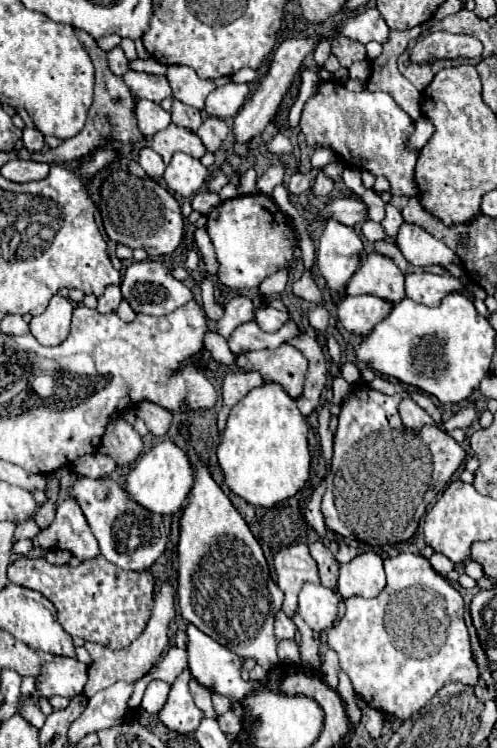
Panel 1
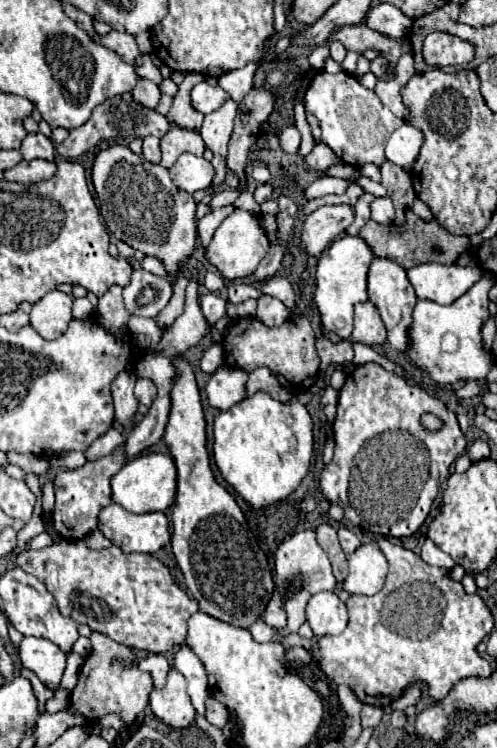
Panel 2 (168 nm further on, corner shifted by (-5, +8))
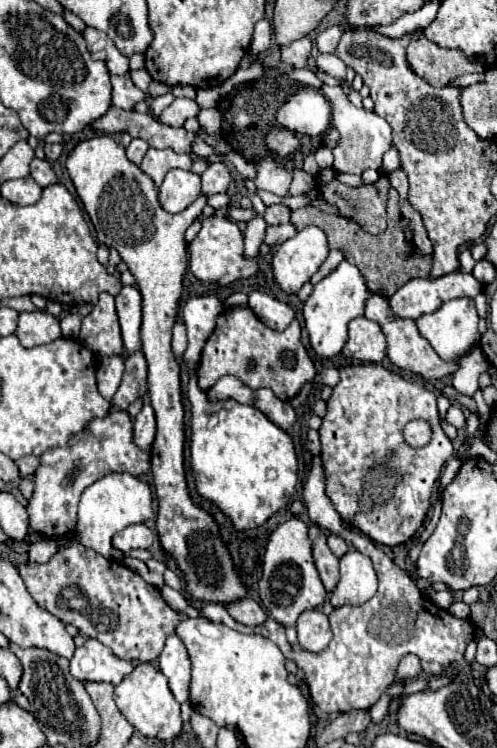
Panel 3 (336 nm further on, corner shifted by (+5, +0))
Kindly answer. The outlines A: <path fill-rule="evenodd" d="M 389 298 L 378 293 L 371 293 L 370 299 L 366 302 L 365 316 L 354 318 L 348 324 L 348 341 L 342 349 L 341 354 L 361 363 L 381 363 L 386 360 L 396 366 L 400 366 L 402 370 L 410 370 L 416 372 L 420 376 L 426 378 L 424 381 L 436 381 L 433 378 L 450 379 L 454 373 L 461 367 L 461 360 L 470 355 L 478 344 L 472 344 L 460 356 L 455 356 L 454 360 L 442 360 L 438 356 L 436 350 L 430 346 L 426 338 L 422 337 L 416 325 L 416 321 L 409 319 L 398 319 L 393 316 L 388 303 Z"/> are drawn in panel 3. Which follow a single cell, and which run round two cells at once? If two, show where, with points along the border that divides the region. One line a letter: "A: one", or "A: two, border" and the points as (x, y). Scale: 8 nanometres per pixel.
A: two, border (364, 316), (372, 319), (385, 336), (387, 359)

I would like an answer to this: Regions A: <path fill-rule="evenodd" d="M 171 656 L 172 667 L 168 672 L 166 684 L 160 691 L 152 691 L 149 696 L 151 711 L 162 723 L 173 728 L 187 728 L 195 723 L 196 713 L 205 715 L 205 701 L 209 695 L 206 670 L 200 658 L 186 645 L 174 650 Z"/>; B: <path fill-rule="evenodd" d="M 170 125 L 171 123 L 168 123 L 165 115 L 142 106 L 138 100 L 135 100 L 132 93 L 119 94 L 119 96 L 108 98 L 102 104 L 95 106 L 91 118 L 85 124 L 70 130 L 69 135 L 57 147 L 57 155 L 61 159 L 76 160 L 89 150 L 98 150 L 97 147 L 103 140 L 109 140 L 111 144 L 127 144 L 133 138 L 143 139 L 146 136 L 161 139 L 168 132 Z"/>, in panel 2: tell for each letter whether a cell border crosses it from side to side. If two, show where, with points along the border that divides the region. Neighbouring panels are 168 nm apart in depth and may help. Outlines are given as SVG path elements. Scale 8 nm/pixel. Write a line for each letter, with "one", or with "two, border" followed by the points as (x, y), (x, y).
A: two, border (172, 665), (186, 681), (186, 691), (196, 712)
B: one

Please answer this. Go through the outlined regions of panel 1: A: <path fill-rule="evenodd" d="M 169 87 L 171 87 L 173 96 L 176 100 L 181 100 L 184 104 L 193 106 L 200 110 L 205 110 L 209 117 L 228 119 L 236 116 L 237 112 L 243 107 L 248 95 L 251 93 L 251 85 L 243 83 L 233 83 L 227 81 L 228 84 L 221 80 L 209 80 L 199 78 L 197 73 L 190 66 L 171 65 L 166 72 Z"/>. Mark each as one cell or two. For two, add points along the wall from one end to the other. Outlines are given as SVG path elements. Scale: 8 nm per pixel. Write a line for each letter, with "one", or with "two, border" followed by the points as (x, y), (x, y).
A: two, border (223, 84), (217, 86), (204, 99), (202, 109)

